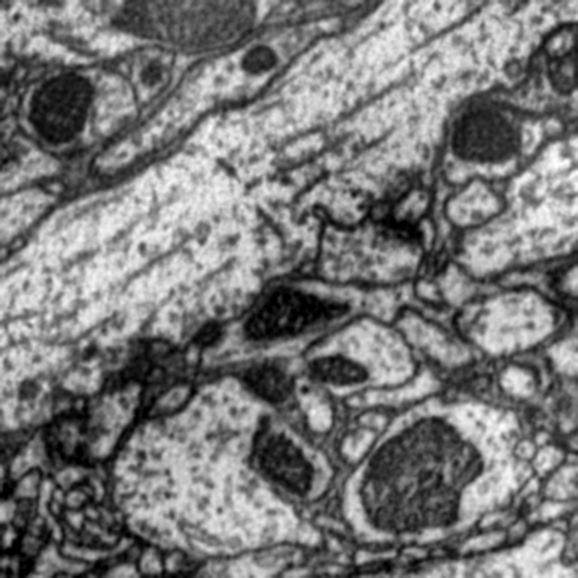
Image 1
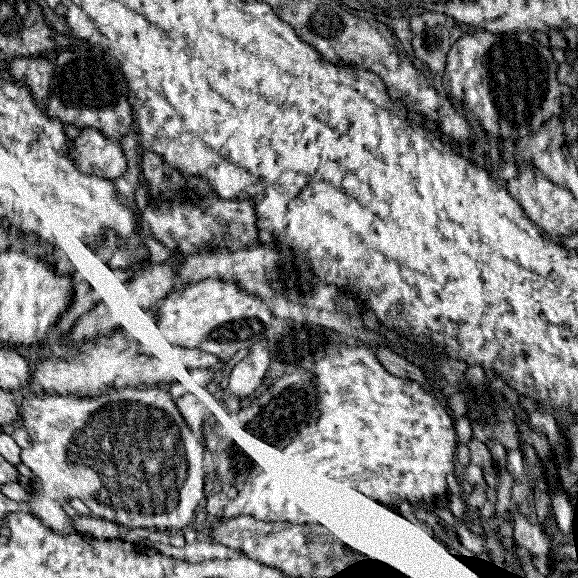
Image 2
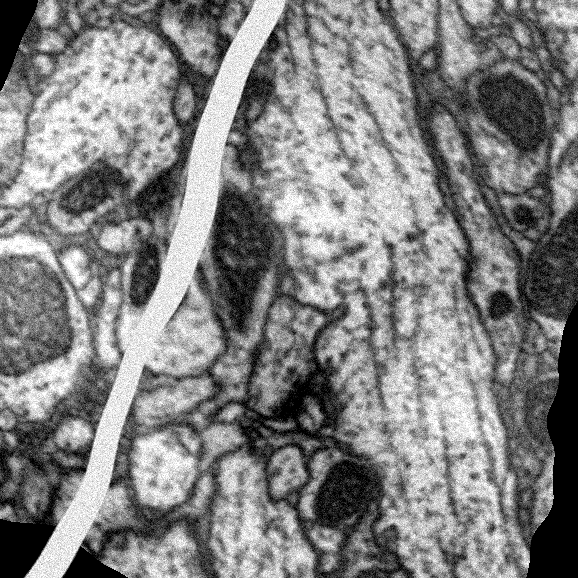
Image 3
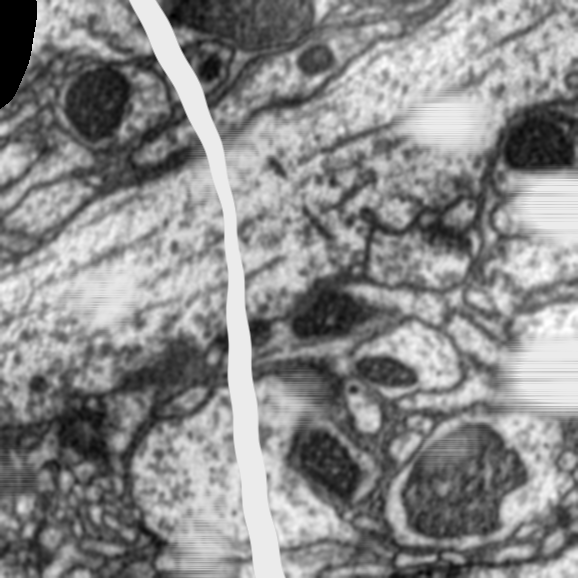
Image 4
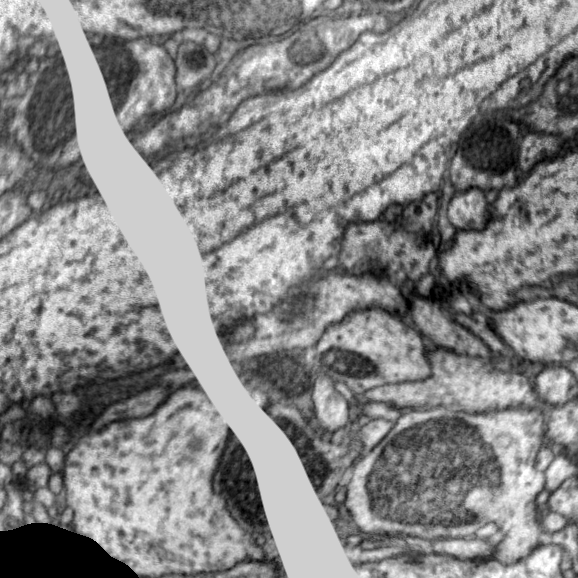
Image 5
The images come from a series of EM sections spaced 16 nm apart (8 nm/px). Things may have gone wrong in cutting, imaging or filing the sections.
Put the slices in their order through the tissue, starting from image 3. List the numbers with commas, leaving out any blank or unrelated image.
3, 1, 4, 2, 5

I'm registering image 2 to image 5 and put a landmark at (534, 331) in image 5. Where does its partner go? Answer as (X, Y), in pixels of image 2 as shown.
(26, 302)

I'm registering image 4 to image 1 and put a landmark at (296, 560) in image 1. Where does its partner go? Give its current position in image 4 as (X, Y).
(335, 560)

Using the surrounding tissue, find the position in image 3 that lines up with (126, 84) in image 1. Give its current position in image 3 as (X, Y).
(521, 189)

